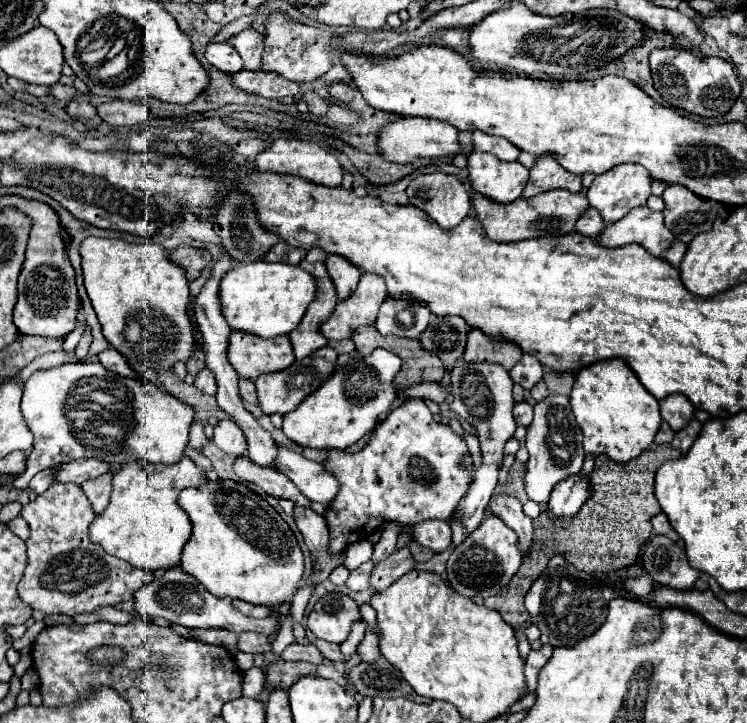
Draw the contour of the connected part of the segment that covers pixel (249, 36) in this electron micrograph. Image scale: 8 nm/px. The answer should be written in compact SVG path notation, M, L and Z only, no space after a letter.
M247 28L233 38L227 40L243 58L245 70L259 72L261 70L261 56L263 56L263 36L255 28Z

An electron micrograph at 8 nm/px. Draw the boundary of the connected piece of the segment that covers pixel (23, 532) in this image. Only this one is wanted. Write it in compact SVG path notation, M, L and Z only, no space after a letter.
M15 518L15 520L11 520L7 526L9 526L11 532L15 532L19 538L23 538L23 540L29 538L29 524L27 524L23 518Z

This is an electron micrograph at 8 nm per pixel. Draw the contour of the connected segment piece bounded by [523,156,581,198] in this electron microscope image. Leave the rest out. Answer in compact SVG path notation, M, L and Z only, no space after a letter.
M541 156L539 162L531 168L523 198L531 198L549 190L569 190L575 194L581 190L581 176L563 170L553 156Z

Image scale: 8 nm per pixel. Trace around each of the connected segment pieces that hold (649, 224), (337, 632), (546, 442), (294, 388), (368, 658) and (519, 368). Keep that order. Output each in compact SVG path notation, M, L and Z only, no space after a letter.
M641 206L629 212L619 222L607 224L597 240L601 246L607 248L639 244L653 256L661 256L671 246L673 236L667 230L661 212L653 212L647 206Z
M325 594L323 598L317 600L317 604L313 606L313 610L309 612L309 616L307 616L307 628L317 638L341 644L349 636L349 630L351 630L353 622L357 622L357 620L359 620L359 606L357 606L357 602L351 596L347 596L347 594Z
M551 394L543 402L537 402L535 406L535 420L527 428L527 440L525 446L529 450L529 460L525 464L525 492L529 500L545 504L549 500L549 494L553 486L577 472L581 472L583 466L583 434L579 424L575 422L575 416L571 412L571 404L567 396Z
M323 346L315 350L311 356L303 360L295 360L287 370L259 376L255 380L257 394L259 394L259 406L263 408L265 414L287 414L295 410L305 400L305 396L313 394L319 386L323 386L325 380L329 380L329 376L333 376L335 366L337 366L337 352L331 346Z
M367 630L363 642L357 648L357 654L361 654L363 662L373 662L373 660L377 660L381 656L381 652L379 652L379 638L377 638L375 632Z
M523 354L519 364L515 364L515 368L509 374L511 374L513 382L521 384L525 390L531 390L543 378L543 366L539 364L539 360L535 356Z

